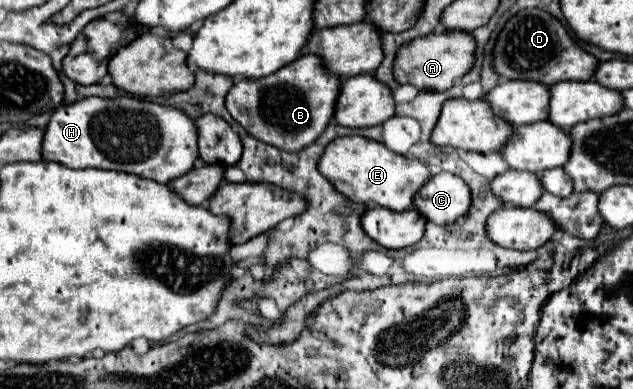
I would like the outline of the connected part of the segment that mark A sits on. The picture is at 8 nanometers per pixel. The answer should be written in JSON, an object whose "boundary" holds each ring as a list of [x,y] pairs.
{"boundary":[[[432,32],[428,36],[412,40],[410,44],[400,46],[394,62],[394,76],[400,84],[414,84],[420,90],[448,90],[452,88],[454,80],[460,80],[464,74],[470,72],[470,68],[474,66],[474,52],[476,40],[470,32]]]}

